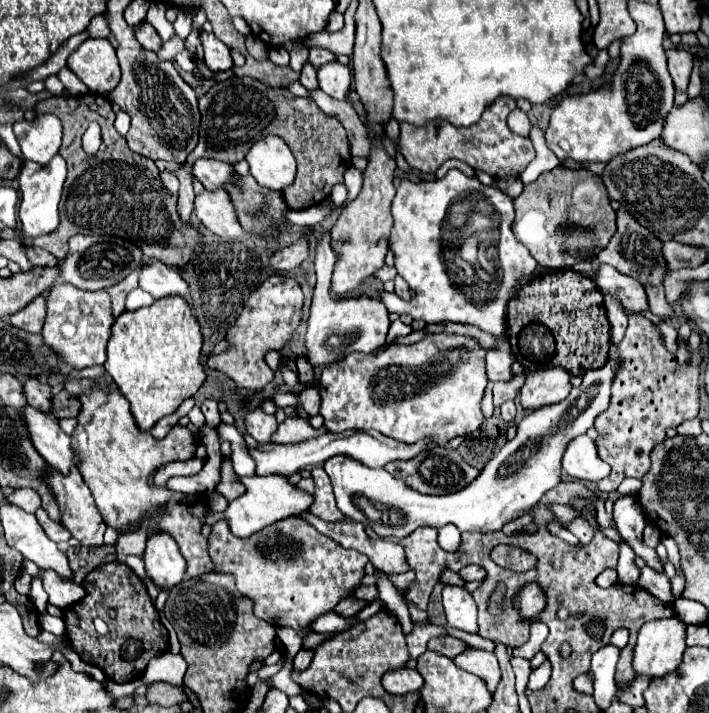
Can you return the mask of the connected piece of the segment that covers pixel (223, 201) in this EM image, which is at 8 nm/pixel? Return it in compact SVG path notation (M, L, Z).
M224 190L200 192L194 200L194 214L210 232L220 238L236 240L244 234L242 226L236 220L230 196Z

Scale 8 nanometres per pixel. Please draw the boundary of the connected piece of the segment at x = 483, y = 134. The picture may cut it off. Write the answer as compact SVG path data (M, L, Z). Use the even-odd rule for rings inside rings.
M498 98L484 114L482 118L468 128L456 128L452 124L444 124L440 120L428 124L426 128L416 128L412 124L400 124L400 136L398 136L398 150L404 156L404 160L410 164L410 168L430 174L436 172L446 160L456 158L466 164L470 164L474 170L482 170L490 174L492 178L518 178L520 172L534 160L534 148L528 138L522 138L506 126L506 116L516 108L516 102L512 98Z

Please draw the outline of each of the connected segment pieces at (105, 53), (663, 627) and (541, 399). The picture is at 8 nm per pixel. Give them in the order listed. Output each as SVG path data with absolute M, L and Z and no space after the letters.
M88 38L68 58L68 68L88 86L92 94L110 94L120 80L116 50L106 38Z
M676 616L644 624L638 632L638 642L634 646L634 674L660 678L674 672L680 666L682 652L686 648L684 628L686 624Z
M564 368L536 370L526 376L520 390L520 404L528 410L556 404L570 394L570 388L570 374Z

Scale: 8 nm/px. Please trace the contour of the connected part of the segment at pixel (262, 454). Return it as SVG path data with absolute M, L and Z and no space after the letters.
M348 430L344 434L322 434L322 436L314 436L314 438L308 438L300 444L264 444L264 446L256 446L256 448L248 448L248 454L254 458L256 462L256 474L259 476L268 476L270 474L284 474L284 476L290 476L306 466L316 466L316 464L322 464L326 462L330 456L336 456L336 454L346 454L346 456L352 456L354 460L366 464L368 468L382 468L386 466L388 462L394 462L394 460L408 460L408 458L414 458L418 456L420 452L432 448L434 442L424 438L416 444L404 444L404 442L398 442L398 440L392 440L388 436L382 436L380 432L376 430Z

